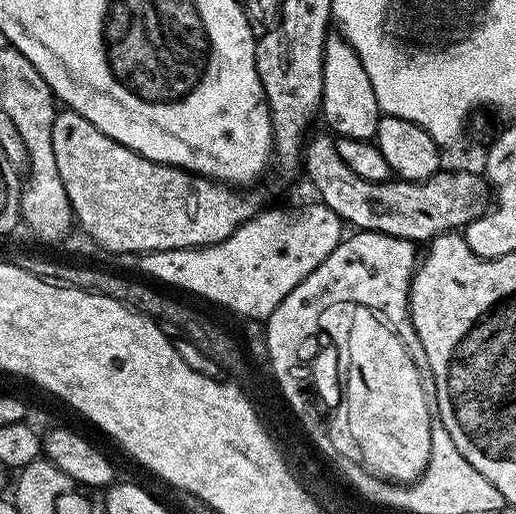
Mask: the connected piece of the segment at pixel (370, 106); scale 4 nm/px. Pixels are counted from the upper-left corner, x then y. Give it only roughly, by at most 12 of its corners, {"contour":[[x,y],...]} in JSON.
{"contour":[[341,34],[326,41],[321,119],[373,141],[378,95]]}

